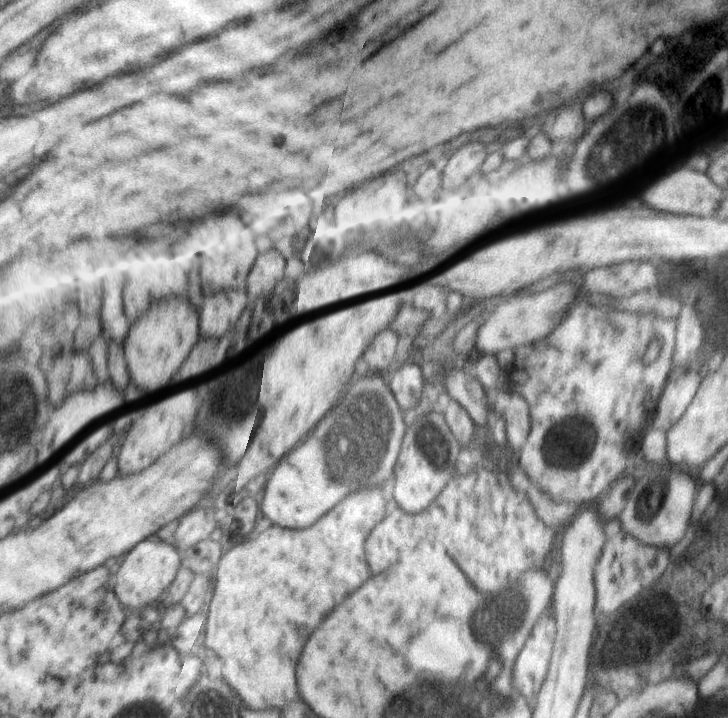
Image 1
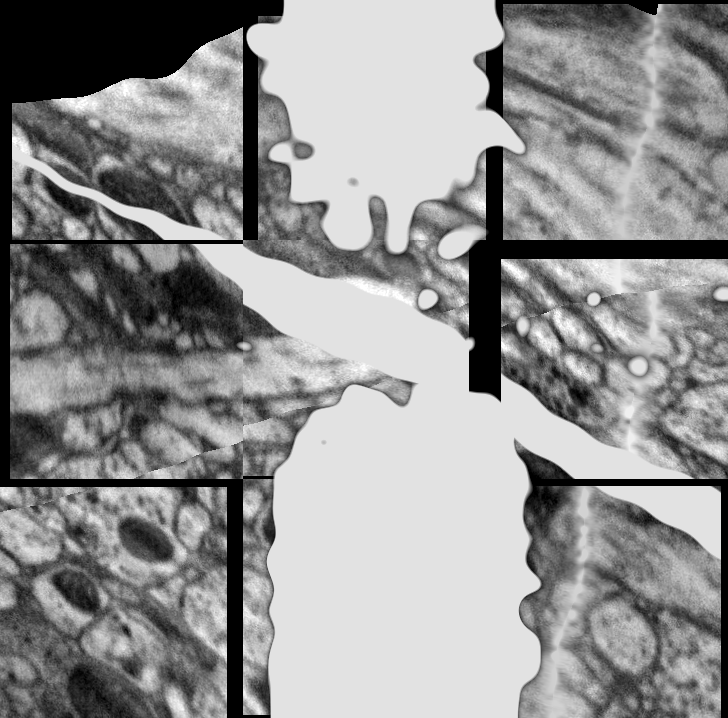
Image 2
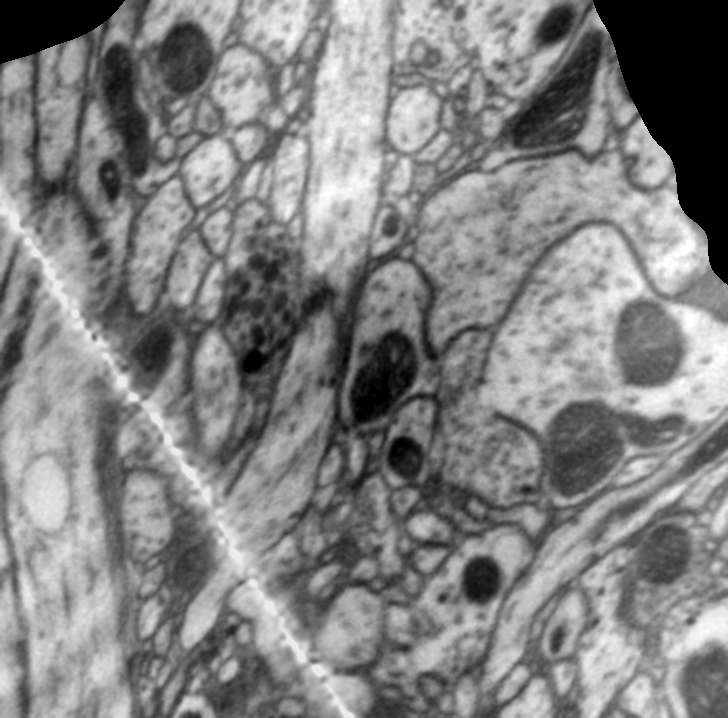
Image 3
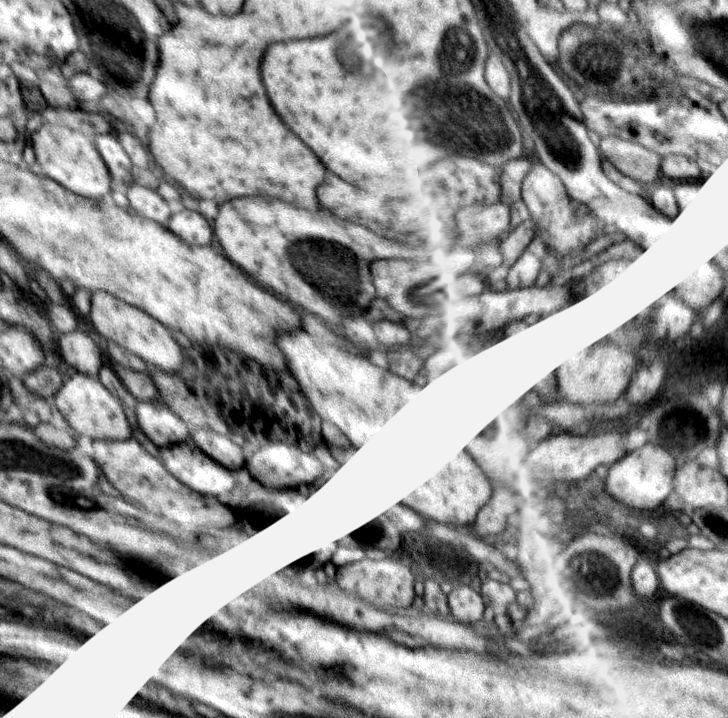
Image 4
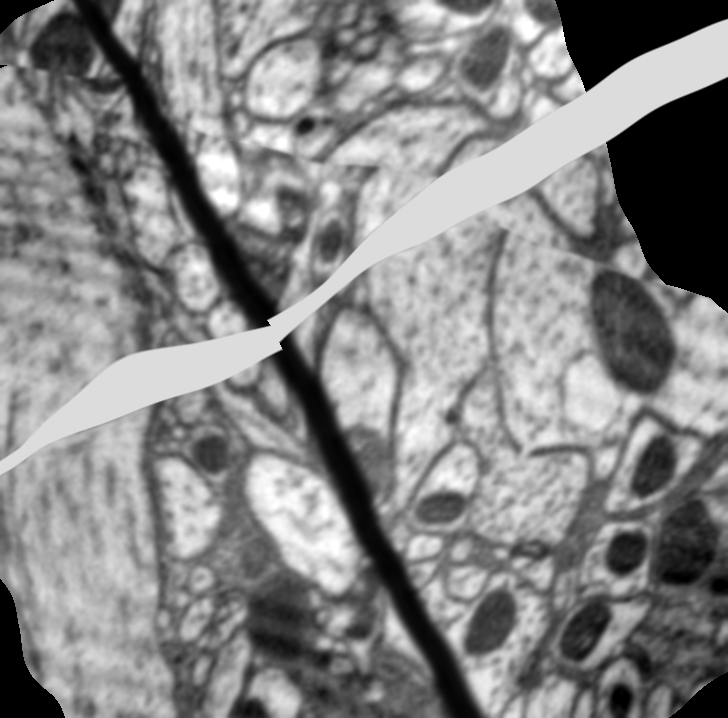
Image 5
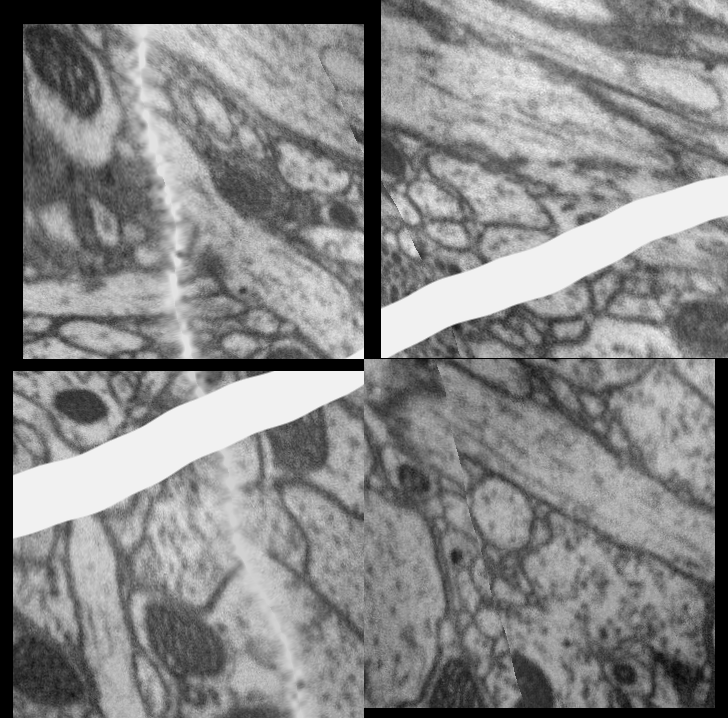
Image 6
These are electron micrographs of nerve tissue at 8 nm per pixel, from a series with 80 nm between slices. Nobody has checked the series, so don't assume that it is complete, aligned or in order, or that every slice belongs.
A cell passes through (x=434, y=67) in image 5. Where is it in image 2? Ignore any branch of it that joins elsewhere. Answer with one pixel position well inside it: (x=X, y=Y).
(x=578, y=713)

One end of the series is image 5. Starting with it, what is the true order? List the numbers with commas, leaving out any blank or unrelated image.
5, 2, 1, 6, 3, 4

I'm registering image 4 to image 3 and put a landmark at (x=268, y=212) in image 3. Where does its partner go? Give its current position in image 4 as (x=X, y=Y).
(x=159, y=362)

